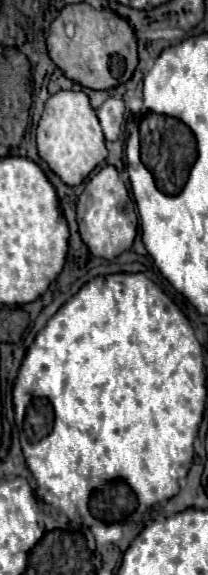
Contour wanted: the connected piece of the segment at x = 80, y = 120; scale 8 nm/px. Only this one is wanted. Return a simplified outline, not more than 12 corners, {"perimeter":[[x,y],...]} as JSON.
{"perimeter":[[84,92],[48,98],[40,156],[68,186],[108,156]]}

